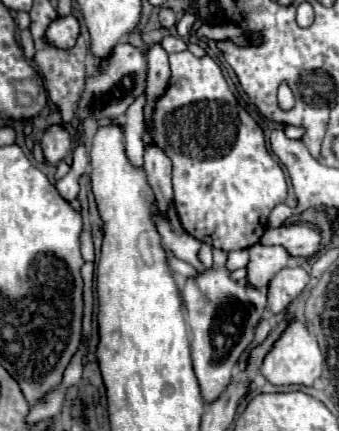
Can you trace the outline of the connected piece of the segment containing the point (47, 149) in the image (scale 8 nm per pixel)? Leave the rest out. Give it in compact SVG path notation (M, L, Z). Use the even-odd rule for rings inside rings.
M61 124L51 126L41 140L41 148L43 148L47 164L51 164L51 166L59 164L71 150L71 136L65 130L65 126L61 126Z

